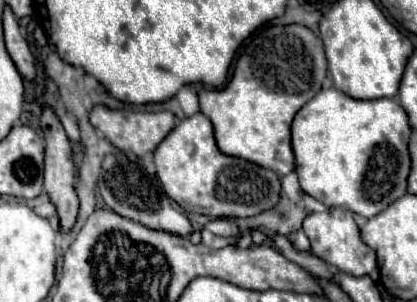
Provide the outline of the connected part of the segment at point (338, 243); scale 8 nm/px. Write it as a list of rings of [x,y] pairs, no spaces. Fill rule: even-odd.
[[[336,208],[336,210],[312,212],[312,214],[306,216],[302,230],[306,232],[306,236],[312,242],[312,254],[322,258],[324,262],[336,266],[340,272],[346,272],[346,274],[352,274],[352,276],[366,276],[378,266],[376,252],[360,240],[358,226],[352,218],[352,212],[348,212],[348,210]]]

